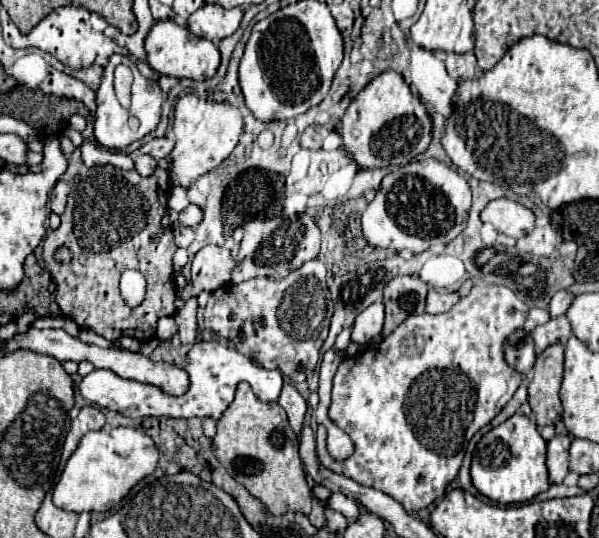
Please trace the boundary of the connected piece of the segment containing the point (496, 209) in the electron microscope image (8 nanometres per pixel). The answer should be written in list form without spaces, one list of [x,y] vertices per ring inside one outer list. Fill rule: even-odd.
[[[508,198],[492,200],[482,210],[480,218],[482,222],[492,224],[498,232],[512,236],[512,238],[522,238],[534,228],[534,212]]]

